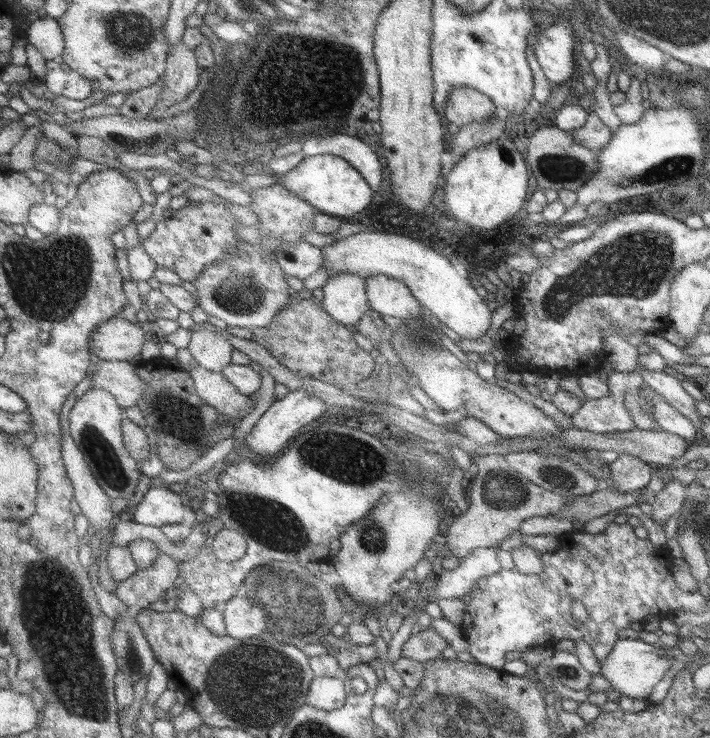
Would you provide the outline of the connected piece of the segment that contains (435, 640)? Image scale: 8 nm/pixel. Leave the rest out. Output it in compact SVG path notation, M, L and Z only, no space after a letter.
M422 628L421 631L411 633L402 645L401 656L418 662L428 662L440 657L440 654L449 647L446 639L436 633L434 628Z

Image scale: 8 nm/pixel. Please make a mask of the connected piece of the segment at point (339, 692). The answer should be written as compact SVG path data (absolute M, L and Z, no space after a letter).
M316 676L308 698L308 705L332 712L347 705L347 699L346 677Z

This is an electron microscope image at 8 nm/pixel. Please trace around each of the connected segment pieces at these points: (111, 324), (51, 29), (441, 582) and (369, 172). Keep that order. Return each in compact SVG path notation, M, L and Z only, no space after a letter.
M118 316L102 323L91 338L91 351L102 361L138 361L150 338L149 325Z
M46 16L31 24L25 33L28 41L37 46L49 61L61 60L66 52L66 37L58 19Z
M498 547L476 548L460 561L458 568L443 570L438 577L436 588L432 588L431 600L439 601L468 595L478 580L500 571L502 568L495 555L498 549Z
M332 132L327 136L310 136L304 140L302 151L307 154L307 158L333 154L349 160L374 189L382 182L382 164L378 162L376 152L360 138L350 134Z

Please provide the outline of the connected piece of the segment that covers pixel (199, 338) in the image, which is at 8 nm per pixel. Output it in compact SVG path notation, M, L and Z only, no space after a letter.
M206 327L193 331L187 349L200 365L214 372L223 372L234 364L233 354L237 350L222 333L212 332Z

